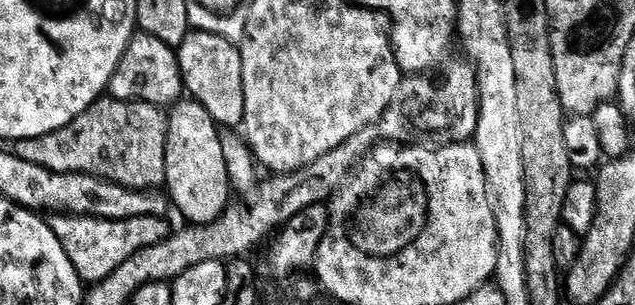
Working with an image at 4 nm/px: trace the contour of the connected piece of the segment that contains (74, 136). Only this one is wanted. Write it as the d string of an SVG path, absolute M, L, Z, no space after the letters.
M101 98L92 103L74 122L62 126L45 136L34 138L34 152L42 152L40 160L48 158L52 172L83 172L85 176L98 176L109 180L112 184L121 184L123 188L139 188L141 190L156 190L165 183L167 174L166 148L168 121L165 113L157 105L142 104L131 100L113 100Z

